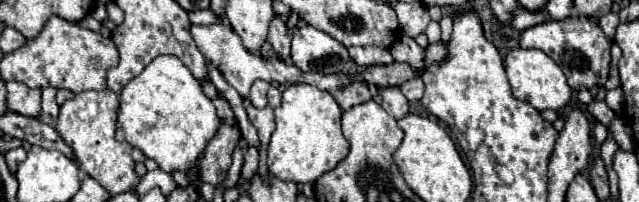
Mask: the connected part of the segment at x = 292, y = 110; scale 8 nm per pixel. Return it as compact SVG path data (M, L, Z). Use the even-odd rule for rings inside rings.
M291 84L283 92L283 104L275 110L275 132L269 142L269 172L285 182L309 184L333 170L349 152L349 142L341 134L343 110L335 98L311 84Z

